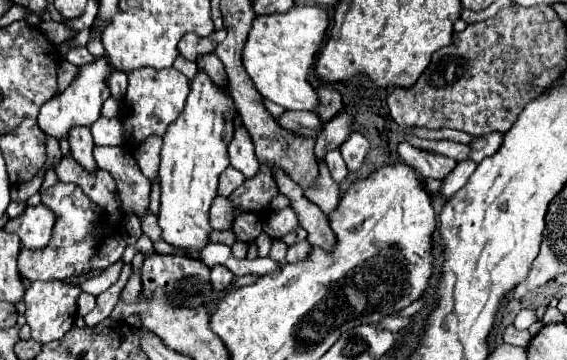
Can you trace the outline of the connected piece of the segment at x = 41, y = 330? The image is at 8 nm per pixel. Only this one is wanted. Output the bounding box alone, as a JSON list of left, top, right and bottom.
[23,280,81,344]

